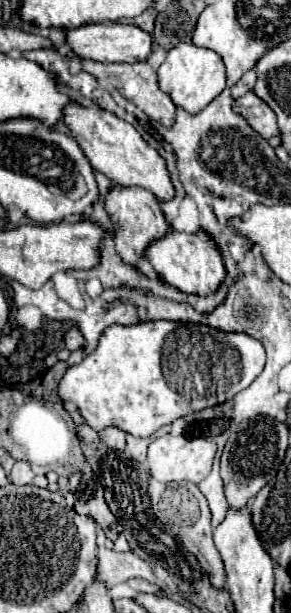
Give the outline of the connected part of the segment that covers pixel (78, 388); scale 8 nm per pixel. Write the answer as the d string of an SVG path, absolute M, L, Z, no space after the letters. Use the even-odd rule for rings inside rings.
M161 319L135 323L133 327L109 327L101 335L97 349L89 353L79 365L67 369L57 385L57 393L63 401L75 403L85 423L95 431L119 427L133 437L151 437L157 429L173 423L179 417L233 399L239 391L253 383L263 367L265 349L249 335L213 331L209 325L173 323Z

